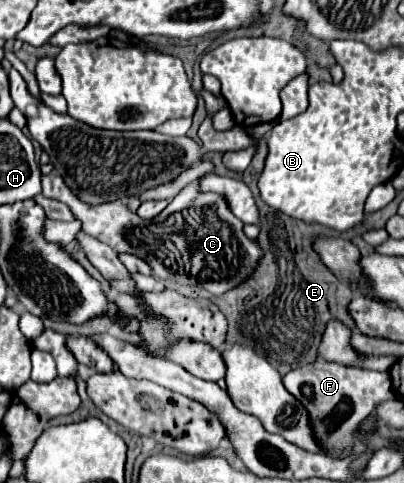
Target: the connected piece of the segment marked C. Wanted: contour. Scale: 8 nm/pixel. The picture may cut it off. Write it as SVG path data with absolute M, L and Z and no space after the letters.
M54 172L42 176L42 194L68 204L72 214L82 222L82 230L92 238L106 242L116 252L134 254L144 262L150 262L156 278L180 282L184 286L200 286L210 294L220 296L254 274L254 266L258 266L258 258L262 258L262 248L256 240L244 234L244 224L230 212L226 198L222 198L222 194L198 190L198 180L200 178L192 180L184 190L180 190L166 210L152 220L142 220L120 200L86 206L70 192L60 174Z

